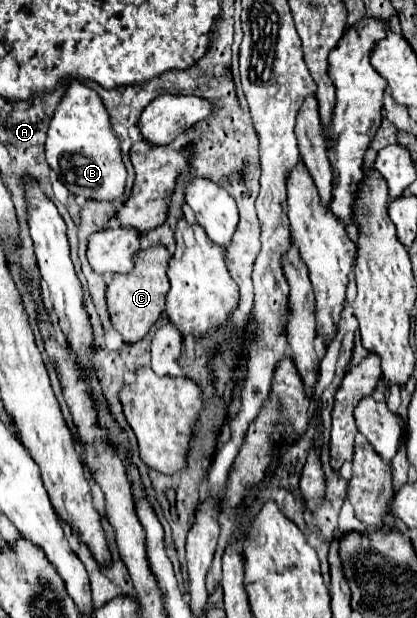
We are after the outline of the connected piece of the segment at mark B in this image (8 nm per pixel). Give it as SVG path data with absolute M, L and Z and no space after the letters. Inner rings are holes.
M79 80L71 82L49 122L45 154L51 170L71 194L109 202L123 196L127 170L121 160L119 140L111 130L109 114L99 94Z

